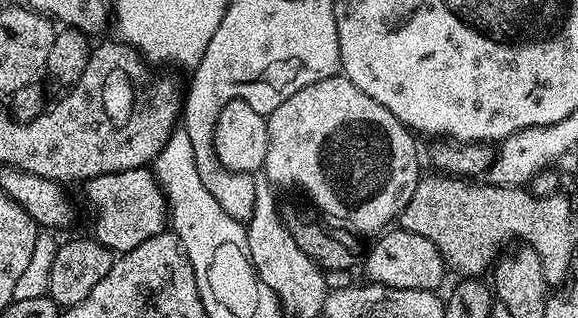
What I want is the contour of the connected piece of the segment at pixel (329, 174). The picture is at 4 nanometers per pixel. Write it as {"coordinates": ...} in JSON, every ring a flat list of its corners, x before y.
{"coordinates":[[338,73,299,89,299,93,287,97,283,105,268,112,267,122,269,140,264,178,278,188,302,187,323,214,346,223,361,235,376,236,384,232,392,224,389,222,392,219,394,222,400,216,407,201,411,201,423,178,421,163,417,160,418,140,414,132,402,125,387,109,383,109,379,101,371,101,371,97,367,97,367,93,358,89,344,74]]}

